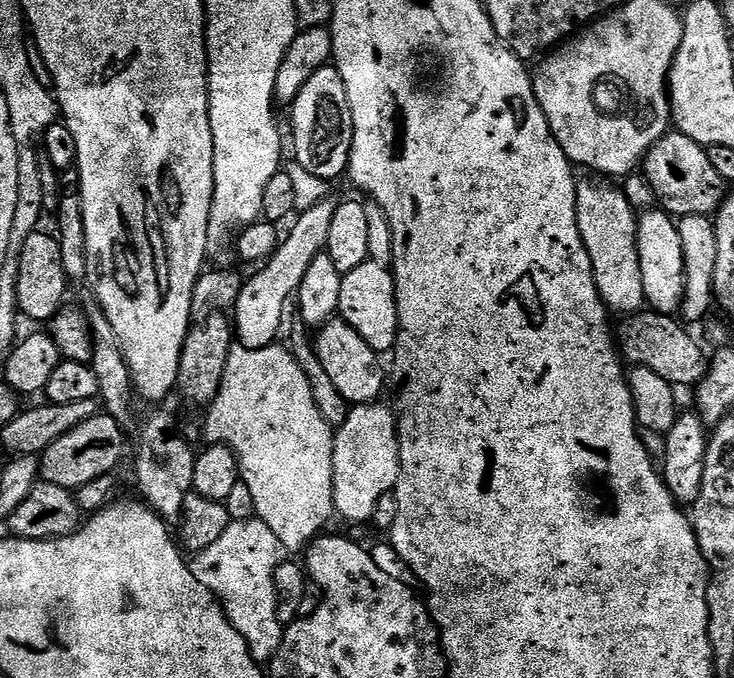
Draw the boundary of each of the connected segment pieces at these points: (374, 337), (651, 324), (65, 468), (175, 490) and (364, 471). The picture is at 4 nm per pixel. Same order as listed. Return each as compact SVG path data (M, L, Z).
M373 260L362 262L355 270L342 275L342 292L338 294L339 319L345 320L377 354L391 353L398 338L398 314L396 313L396 283L391 267Z
M641 310L629 315L625 319L628 321L618 328L618 351L629 365L654 370L654 374L666 378L666 382L670 382L673 386L681 386L680 384L696 386L708 373L710 360L707 355L704 357L704 352L700 349L701 341L699 339L696 341L687 332L689 329L676 319L675 315L651 310Z
M98 414L62 434L58 442L54 442L39 457L40 480L54 482L54 486L62 486L75 490L86 486L86 482L94 482L103 476L113 475L124 456L124 432L120 421L107 414Z
M148 412L136 424L136 480L140 483L139 499L147 504L161 520L179 521L186 494L192 491L194 466L197 453L184 441L182 433L176 429L176 420L168 412Z
M384 402L349 407L348 416L332 438L332 507L337 517L352 524L367 525L378 498L389 495L400 479L402 438L398 436L396 413L388 408Z

